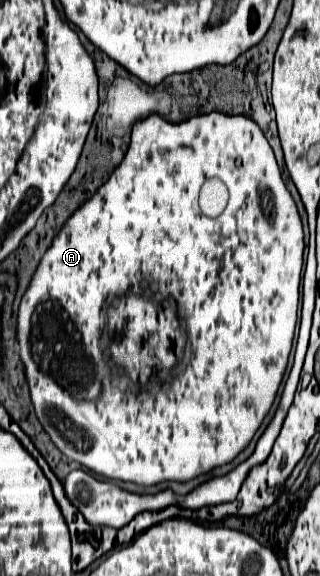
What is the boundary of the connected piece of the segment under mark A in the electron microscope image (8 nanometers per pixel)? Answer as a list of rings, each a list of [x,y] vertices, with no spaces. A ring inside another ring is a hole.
[[[216,112],[214,116],[210,114],[210,118],[204,118],[204,116],[200,116],[198,118],[198,136],[202,136],[202,138],[196,138],[196,142],[186,142],[186,144],[190,144],[190,146],[160,146],[160,142],[150,142],[150,116],[148,118],[144,118],[144,122],[136,122],[136,126],[132,128],[132,136],[130,136],[130,146],[128,146],[128,150],[126,150],[126,156],[124,156],[124,160],[120,162],[120,166],[110,174],[110,178],[94,192],[94,196],[92,198],[88,198],[66,222],[64,222],[64,226],[60,228],[60,232],[54,236],[54,240],[52,240],[52,244],[50,244],[50,248],[44,252],[44,256],[42,256],[42,260],[40,260],[40,264],[38,264],[38,268],[36,268],[36,272],[34,272],[34,276],[32,276],[32,280],[30,280],[30,286],[28,286],[28,290],[26,290],[26,294],[22,296],[22,300],[20,300],[20,306],[18,306],[18,324],[16,324],[16,342],[18,342],[18,354],[20,354],[20,360],[22,360],[22,364],[24,364],[24,374],[26,374],[26,382],[28,382],[28,390],[30,390],[30,400],[32,400],[32,406],[34,406],[34,412],[36,412],[36,418],[40,420],[40,424],[42,424],[42,428],[46,430],[46,434],[50,436],[50,440],[54,442],[54,446],[64,454],[64,456],[68,456],[70,460],[76,460],[76,462],[80,462],[82,466],[86,466],[88,470],[92,470],[94,474],[100,474],[100,476],[104,476],[104,478],[108,478],[108,480],[120,480],[120,482],[134,482],[134,484],[138,484],[138,486],[154,486],[154,484],[160,484],[160,482],[188,482],[188,480],[194,480],[196,476],[200,476],[200,474],[208,474],[210,470],[214,470],[216,466],[222,466],[222,464],[230,464],[248,444],[250,444],[250,440],[254,438],[254,434],[258,432],[258,428],[260,428],[260,424],[262,424],[262,420],[266,418],[266,414],[270,412],[270,408],[272,408],[272,404],[274,404],[274,398],[276,398],[276,392],[278,392],[278,388],[280,388],[280,382],[282,382],[282,376],[284,376],[284,372],[286,372],[286,366],[288,366],[288,356],[290,356],[290,350],[292,350],[292,340],[294,340],[294,328],[296,328],[296,320],[298,320],[298,300],[300,300],[300,278],[302,278],[302,269],[303,269],[303,261],[304,261],[304,230],[302,230],[302,222],[300,222],[300,216],[298,216],[298,210],[296,210],[296,204],[294,204],[294,200],[292,200],[292,196],[290,196],[290,192],[288,192],[288,188],[284,186],[284,182],[282,182],[282,176],[280,176],[280,168],[278,168],[278,164],[276,164],[276,158],[274,158],[274,152],[272,152],[272,148],[270,148],[270,144],[268,144],[268,140],[266,140],[266,136],[264,136],[264,132],[260,130],[260,126],[252,120],[252,118],[248,118],[248,116],[242,116],[242,114],[238,114],[238,116],[228,116],[228,114],[220,114],[220,112]],[[206,176],[216,176],[216,178],[220,178],[220,180],[224,180],[224,184],[228,186],[228,190],[230,190],[230,200],[228,200],[228,206],[226,206],[226,210],[220,214],[220,218],[206,218],[202,212],[200,212],[200,207],[198,204],[200,186],[202,186],[202,182],[206,180]],[[166,298],[170,298],[170,300],[174,300],[176,302],[176,306],[178,306],[178,312],[174,312],[172,310],[172,314],[168,314],[166,312],[166,308],[162,306],[162,300],[166,300]],[[156,306],[162,306],[162,314],[156,314]],[[106,322],[112,322],[112,328],[118,332],[118,336],[120,336],[120,342],[116,343],[114,340],[112,342],[108,342],[108,336],[116,336],[116,334],[112,334],[112,328],[108,326],[108,330],[106,330],[106,334],[104,334],[104,352],[102,352],[102,348],[100,348],[100,334],[102,334],[102,328],[104,328],[104,324]],[[112,370],[118,374],[118,376],[128,376],[128,378],[132,378],[132,390],[134,392],[138,392],[138,394],[124,394],[120,388],[114,388],[112,386]]]

